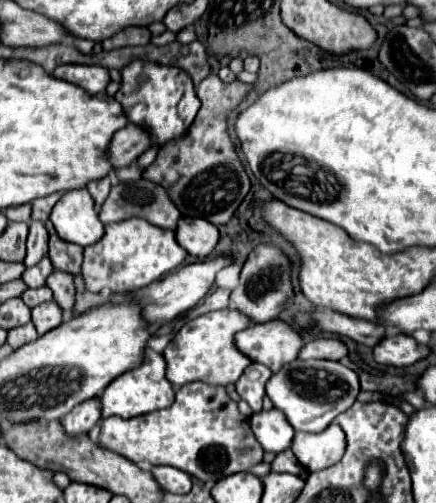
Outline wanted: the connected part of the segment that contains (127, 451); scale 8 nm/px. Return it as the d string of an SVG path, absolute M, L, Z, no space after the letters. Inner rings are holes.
M192 382L178 388L170 408L128 420L116 416L106 418L98 442L130 462L146 460L152 466L174 466L202 482L216 482L224 476L250 470L264 458L264 448L260 448L260 442L254 438L248 418L238 412L238 404L226 394L226 388L204 382Z

